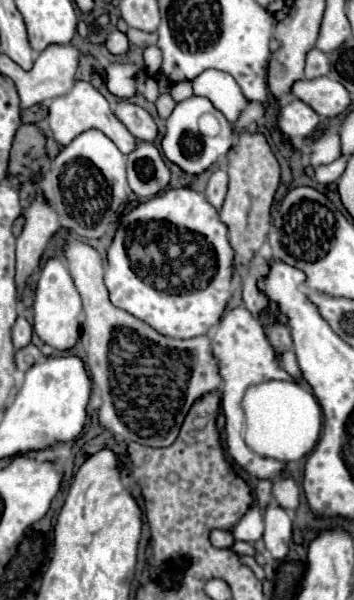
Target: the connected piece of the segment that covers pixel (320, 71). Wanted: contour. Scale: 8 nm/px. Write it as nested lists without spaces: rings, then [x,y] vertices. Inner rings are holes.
[[[314,48],[306,56],[306,78],[314,80],[314,78],[320,78],[320,76],[326,76],[330,72],[328,64],[330,64],[328,56],[324,52],[320,52],[318,48]]]

